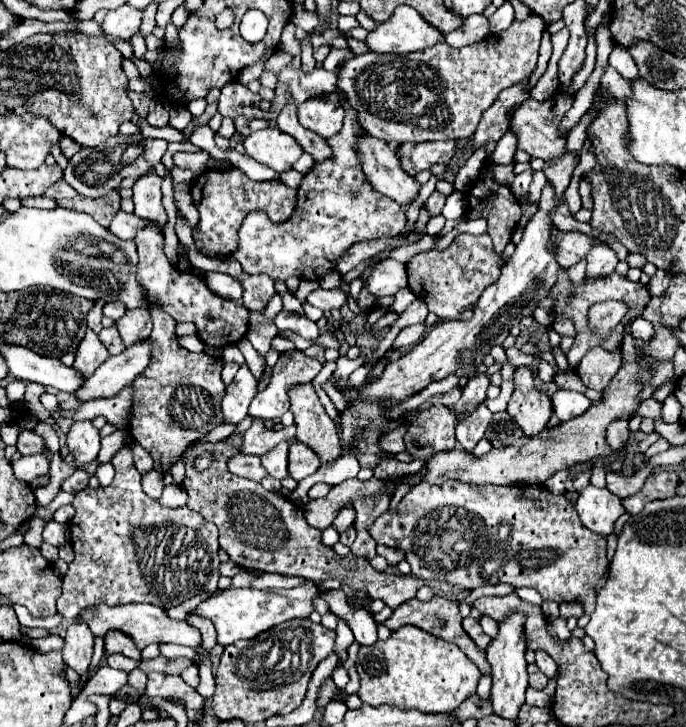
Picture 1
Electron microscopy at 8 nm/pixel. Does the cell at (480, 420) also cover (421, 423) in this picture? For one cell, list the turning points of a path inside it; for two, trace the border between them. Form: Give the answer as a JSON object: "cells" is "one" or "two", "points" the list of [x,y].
{"cells":"two","points":[[458,420],[455,427],[455,437],[458,446]]}

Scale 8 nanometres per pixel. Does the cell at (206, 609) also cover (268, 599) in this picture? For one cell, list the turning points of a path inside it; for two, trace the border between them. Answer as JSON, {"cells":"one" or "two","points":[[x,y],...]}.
{"cells":"one","points":[[237,607]]}

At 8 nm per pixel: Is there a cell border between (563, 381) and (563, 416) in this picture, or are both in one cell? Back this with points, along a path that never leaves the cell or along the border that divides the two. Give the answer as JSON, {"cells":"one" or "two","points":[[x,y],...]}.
{"cells":"two","points":[[559,389],[571,390],[585,394]]}

